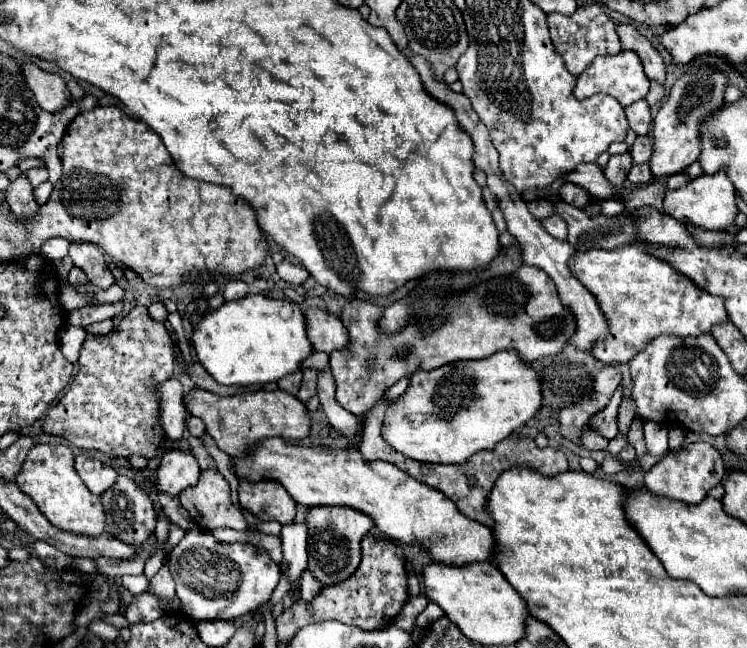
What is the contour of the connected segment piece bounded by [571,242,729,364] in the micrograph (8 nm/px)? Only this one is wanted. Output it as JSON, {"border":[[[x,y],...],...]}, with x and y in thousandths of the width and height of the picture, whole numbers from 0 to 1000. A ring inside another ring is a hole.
{"border":[[[858,373],[818,389],[805,383],[794,383],[780,392],[772,389],[764,404],[764,417],[799,460],[810,491],[815,494],[815,525],[810,525],[810,531],[799,531],[791,543],[807,562],[845,559],[845,552],[861,543],[880,519],[938,519],[949,515],[957,500],[976,494],[971,463],[938,448],[896,404],[869,392],[869,383]]]}

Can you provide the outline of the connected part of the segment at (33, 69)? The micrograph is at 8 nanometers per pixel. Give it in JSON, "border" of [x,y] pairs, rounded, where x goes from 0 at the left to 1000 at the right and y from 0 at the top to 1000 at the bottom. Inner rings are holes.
{"border":[[[47,99],[31,102],[33,123],[50,151],[50,160],[63,173],[76,173],[95,164],[95,142],[79,114],[66,114]]]}

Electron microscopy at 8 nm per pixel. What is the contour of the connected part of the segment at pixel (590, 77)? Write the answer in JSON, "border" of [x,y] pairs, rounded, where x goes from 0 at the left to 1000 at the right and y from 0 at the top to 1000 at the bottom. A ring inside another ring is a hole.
{"border":[[[831,77],[829,83],[815,83],[815,86],[799,86],[788,105],[783,105],[783,111],[778,111],[778,117],[772,120],[772,133],[767,139],[767,145],[780,154],[788,151],[794,145],[813,145],[821,148],[823,154],[829,154],[834,164],[842,164],[853,154],[861,154],[869,142],[869,120],[861,111],[861,96],[850,80],[842,77]]]}

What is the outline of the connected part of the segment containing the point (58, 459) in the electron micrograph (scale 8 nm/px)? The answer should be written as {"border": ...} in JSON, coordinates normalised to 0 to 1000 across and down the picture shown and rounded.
{"border":[[[50,685],[36,701],[28,728],[23,731],[23,750],[52,781],[52,787],[63,796],[63,802],[95,824],[133,830],[141,818],[141,793],[133,765],[122,762],[114,753],[111,741],[103,735],[98,722],[98,698],[87,685]]]}

